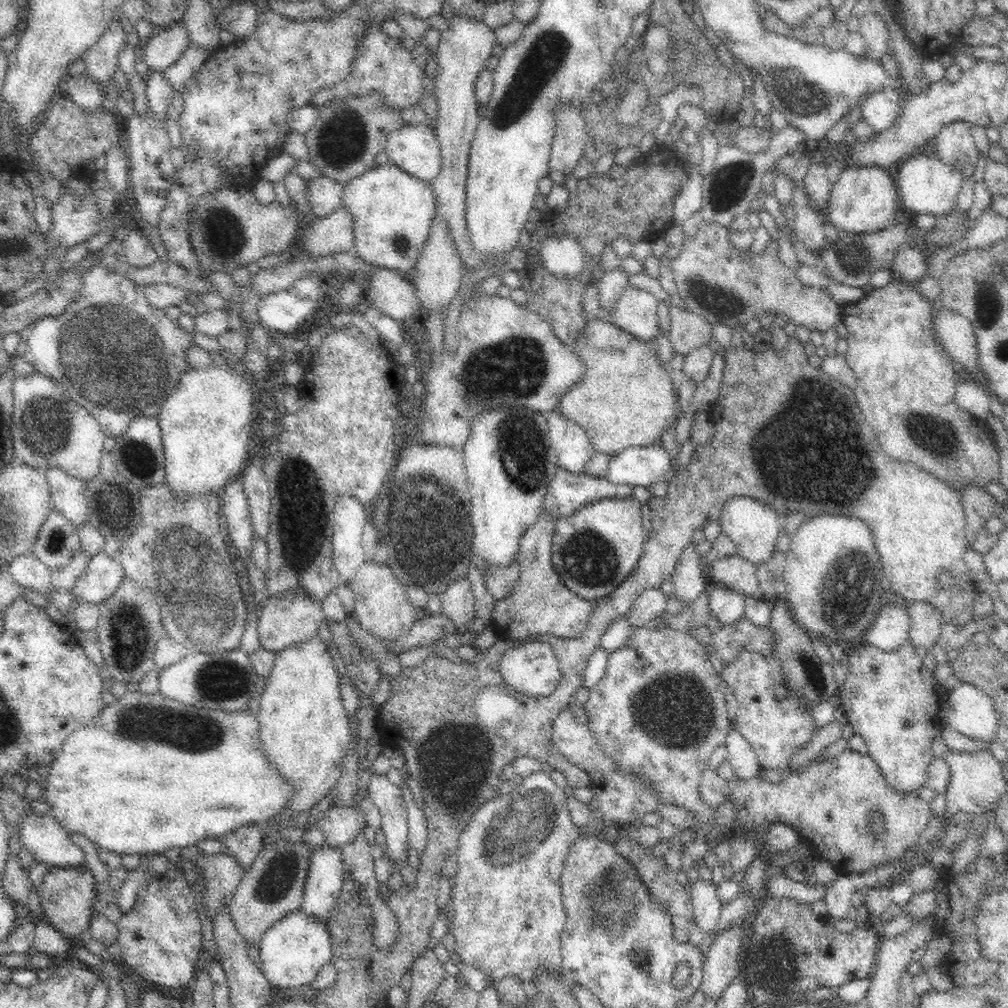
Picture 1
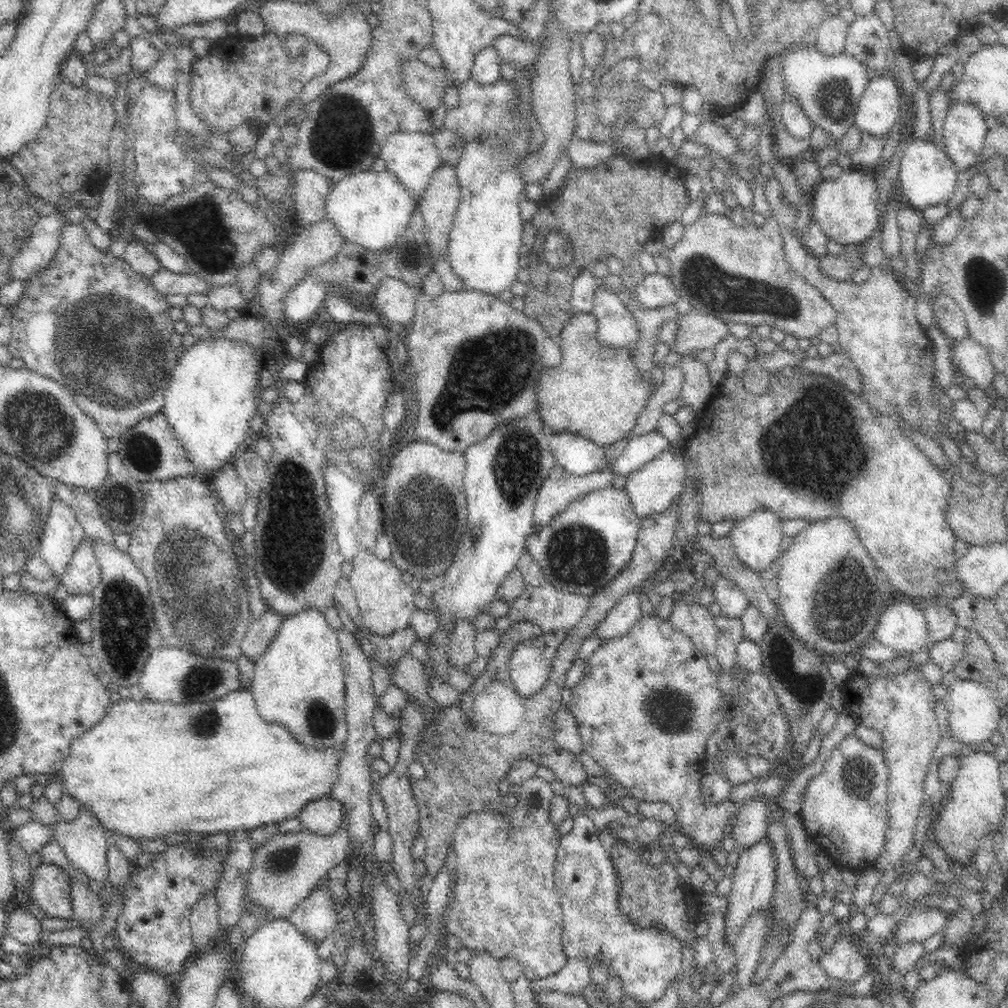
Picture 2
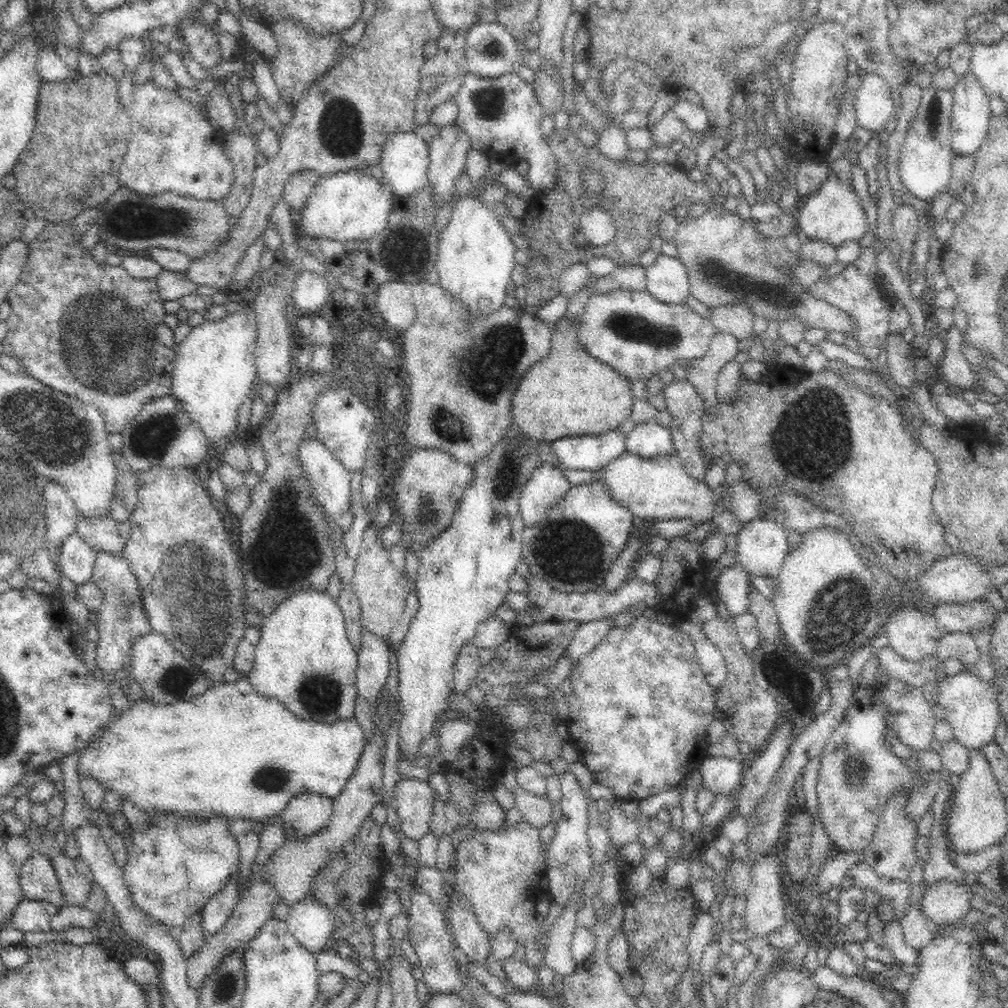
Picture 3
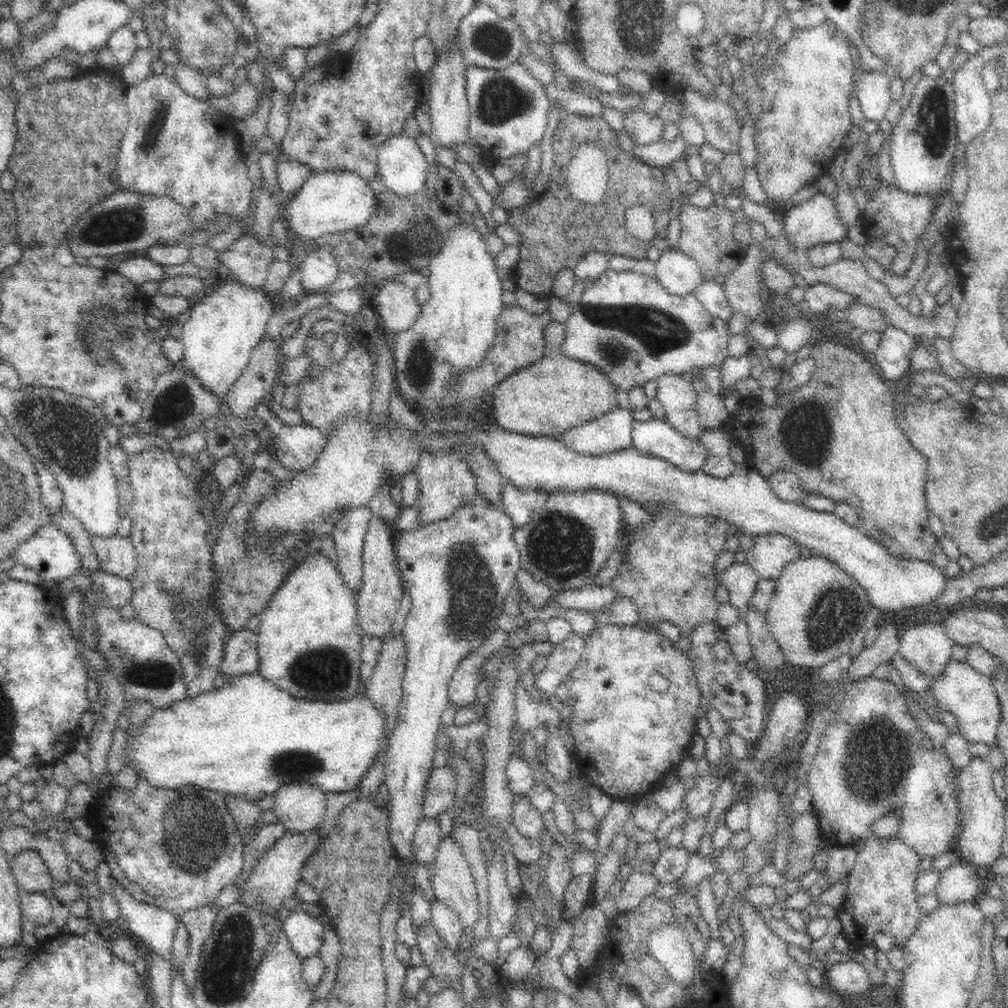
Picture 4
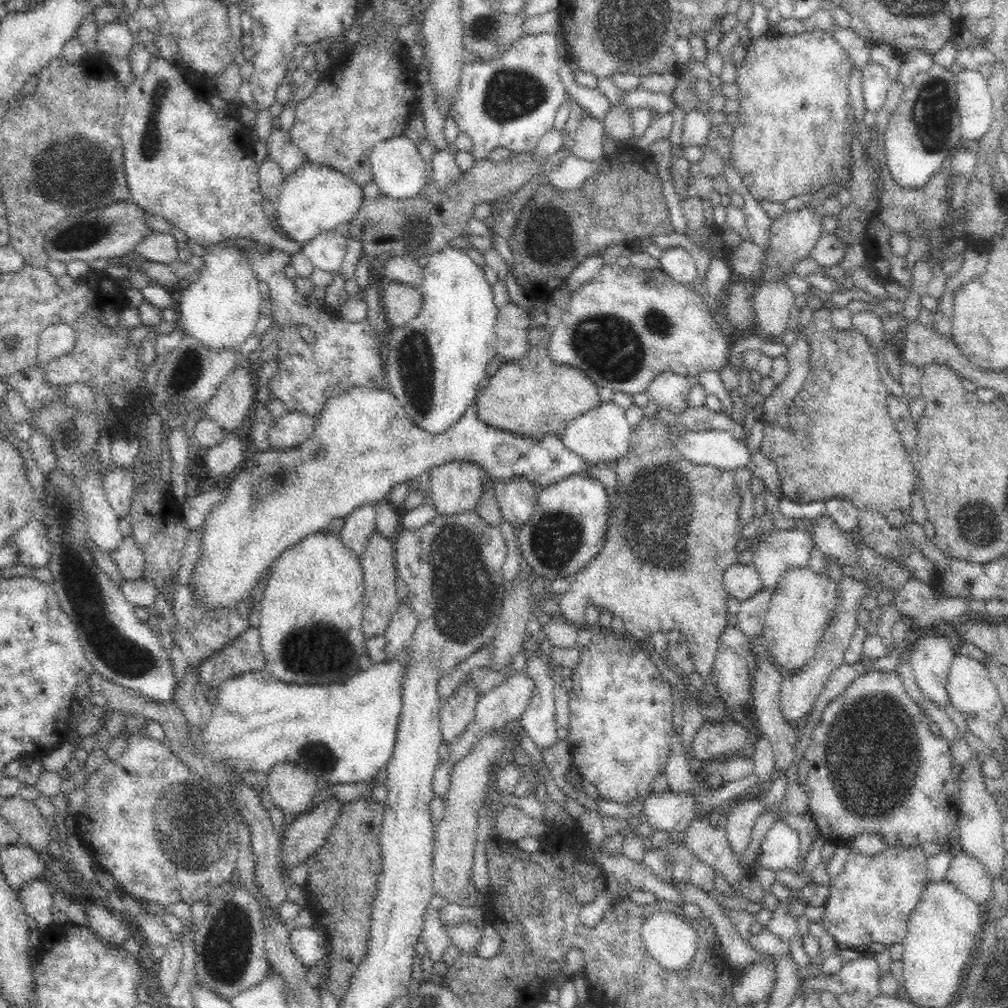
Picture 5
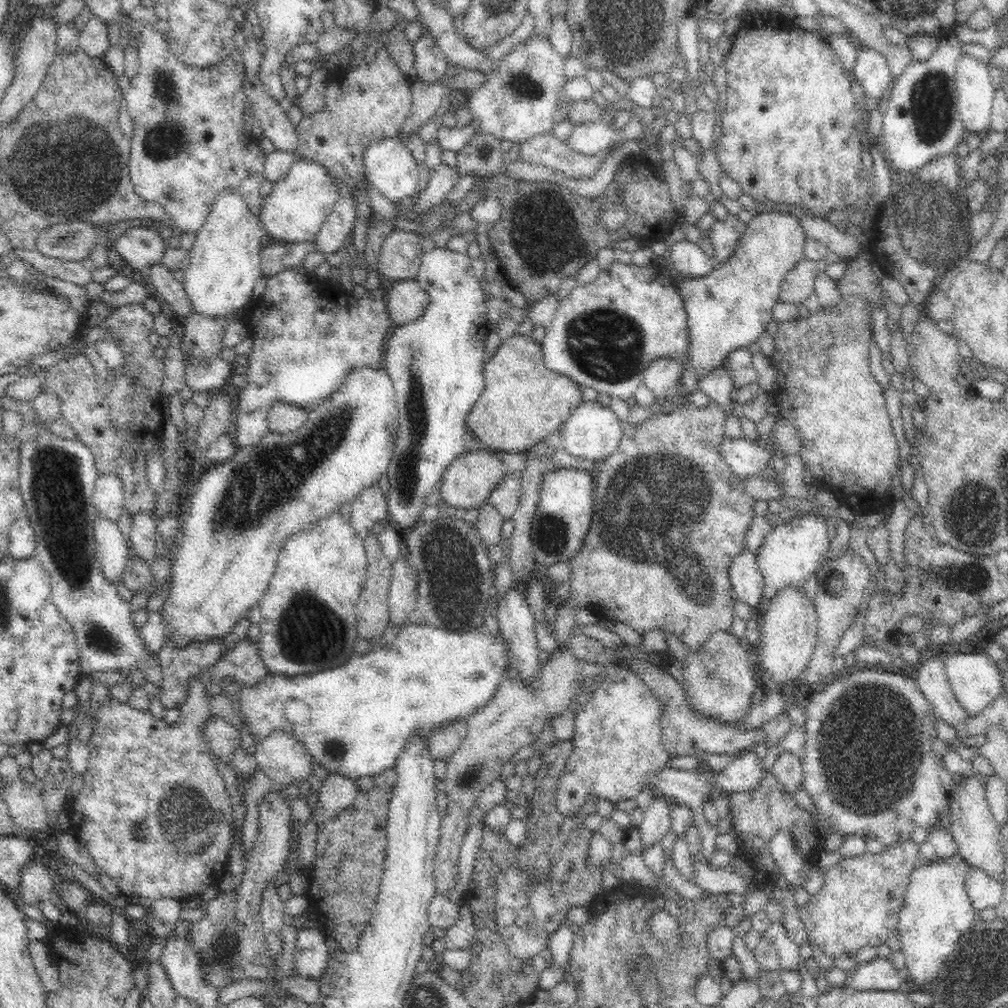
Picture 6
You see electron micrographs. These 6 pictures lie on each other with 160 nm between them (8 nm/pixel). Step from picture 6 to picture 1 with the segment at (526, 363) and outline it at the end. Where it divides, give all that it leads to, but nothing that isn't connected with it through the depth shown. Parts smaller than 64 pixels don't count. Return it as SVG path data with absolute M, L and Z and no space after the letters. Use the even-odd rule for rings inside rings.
M604 319L587 321L584 334L572 346L578 357L584 361L586 376L582 384L570 388L570 392L562 398L558 410L564 417L577 422L587 432L594 447L593 452L612 457L633 446L662 445L664 432L669 428L676 428L681 415L677 386L670 378L670 367L661 364L657 356L657 346L633 338Z

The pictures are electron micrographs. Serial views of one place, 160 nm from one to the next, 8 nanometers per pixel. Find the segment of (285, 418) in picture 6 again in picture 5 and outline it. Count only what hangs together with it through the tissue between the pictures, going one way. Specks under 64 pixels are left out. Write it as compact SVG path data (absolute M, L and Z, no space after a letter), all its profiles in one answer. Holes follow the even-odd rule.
M289 412L269 428L268 446L272 451L301 447L314 434L315 420L302 412Z

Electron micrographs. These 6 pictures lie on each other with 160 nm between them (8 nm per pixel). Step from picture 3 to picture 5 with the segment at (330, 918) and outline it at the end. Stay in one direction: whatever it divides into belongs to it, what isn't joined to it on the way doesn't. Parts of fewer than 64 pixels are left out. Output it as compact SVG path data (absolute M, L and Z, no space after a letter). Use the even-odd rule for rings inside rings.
M290 924L289 941L295 958L304 967L312 967L323 958L325 937L316 927L297 928Z

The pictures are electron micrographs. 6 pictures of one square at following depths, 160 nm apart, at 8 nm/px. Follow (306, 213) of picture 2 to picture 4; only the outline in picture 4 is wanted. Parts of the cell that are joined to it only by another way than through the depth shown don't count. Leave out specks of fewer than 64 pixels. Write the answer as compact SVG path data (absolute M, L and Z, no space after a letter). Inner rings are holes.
M280 146L273 150L273 155L277 157L277 179L279 182L279 192L284 200L292 200L295 194L303 187L304 182L309 179L312 171L308 166L296 161L286 161L280 155Z

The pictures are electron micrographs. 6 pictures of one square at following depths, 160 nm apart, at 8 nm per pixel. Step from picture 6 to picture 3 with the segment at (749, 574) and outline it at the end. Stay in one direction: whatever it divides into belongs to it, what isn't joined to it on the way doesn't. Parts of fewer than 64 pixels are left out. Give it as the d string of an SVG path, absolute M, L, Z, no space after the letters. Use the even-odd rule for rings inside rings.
M738 562L721 569L715 582L715 592L726 605L726 611L730 617L736 618L749 612L749 579L750 576Z

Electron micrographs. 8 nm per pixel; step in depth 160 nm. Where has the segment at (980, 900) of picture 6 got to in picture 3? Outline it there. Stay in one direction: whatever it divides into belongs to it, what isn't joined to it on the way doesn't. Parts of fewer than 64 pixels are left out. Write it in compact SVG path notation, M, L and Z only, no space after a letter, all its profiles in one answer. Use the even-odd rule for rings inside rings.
M938 882L926 889L920 911L936 926L955 924L966 916L971 898L965 884Z

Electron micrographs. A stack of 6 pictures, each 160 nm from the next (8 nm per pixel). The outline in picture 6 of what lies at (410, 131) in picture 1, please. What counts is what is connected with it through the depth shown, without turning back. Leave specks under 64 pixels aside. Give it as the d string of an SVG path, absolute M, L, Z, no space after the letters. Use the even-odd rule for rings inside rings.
M386 138L378 144L370 146L363 154L363 165L369 188L374 188L376 192L380 192L393 203L412 198L418 190L420 174L416 158L412 156L410 149L400 139Z

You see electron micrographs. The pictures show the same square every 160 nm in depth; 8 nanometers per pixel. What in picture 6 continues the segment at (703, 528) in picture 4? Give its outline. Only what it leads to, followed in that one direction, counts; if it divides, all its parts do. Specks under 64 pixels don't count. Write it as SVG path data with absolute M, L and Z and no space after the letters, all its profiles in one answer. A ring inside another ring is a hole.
M711 402L707 408L700 409L692 406L674 411L670 414L653 415L642 424L624 424L622 440L618 450L607 459L602 461L602 470L594 475L594 506L593 519L590 532L585 538L584 546L576 555L576 561L571 568L571 578L569 580L570 601L576 606L587 606L597 616L604 617L605 623L624 624L638 634L647 635L650 631L663 630L675 634L686 646L689 653L697 653L711 638L716 631L730 631L734 617L735 594L730 584L729 568L732 561L744 547L744 534L752 522L752 506L755 498L752 498L742 485L742 479L736 477L730 468L724 463L718 452L718 444L725 435L724 424L727 416L724 410L716 402Z

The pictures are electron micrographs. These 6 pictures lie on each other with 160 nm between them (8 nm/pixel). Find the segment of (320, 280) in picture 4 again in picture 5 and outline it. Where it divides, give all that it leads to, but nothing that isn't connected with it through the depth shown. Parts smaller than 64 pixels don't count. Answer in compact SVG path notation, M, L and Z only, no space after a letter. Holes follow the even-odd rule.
M344 230L321 232L303 245L301 252L310 260L313 270L338 275L344 264L346 239Z

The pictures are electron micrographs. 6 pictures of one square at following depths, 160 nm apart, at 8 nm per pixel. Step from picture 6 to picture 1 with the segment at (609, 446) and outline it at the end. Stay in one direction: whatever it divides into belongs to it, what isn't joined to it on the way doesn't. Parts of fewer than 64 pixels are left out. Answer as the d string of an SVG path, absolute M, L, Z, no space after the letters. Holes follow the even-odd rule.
M559 410L546 414L548 438L554 451L557 467L573 474L581 474L584 466L593 455L593 444L587 432Z

